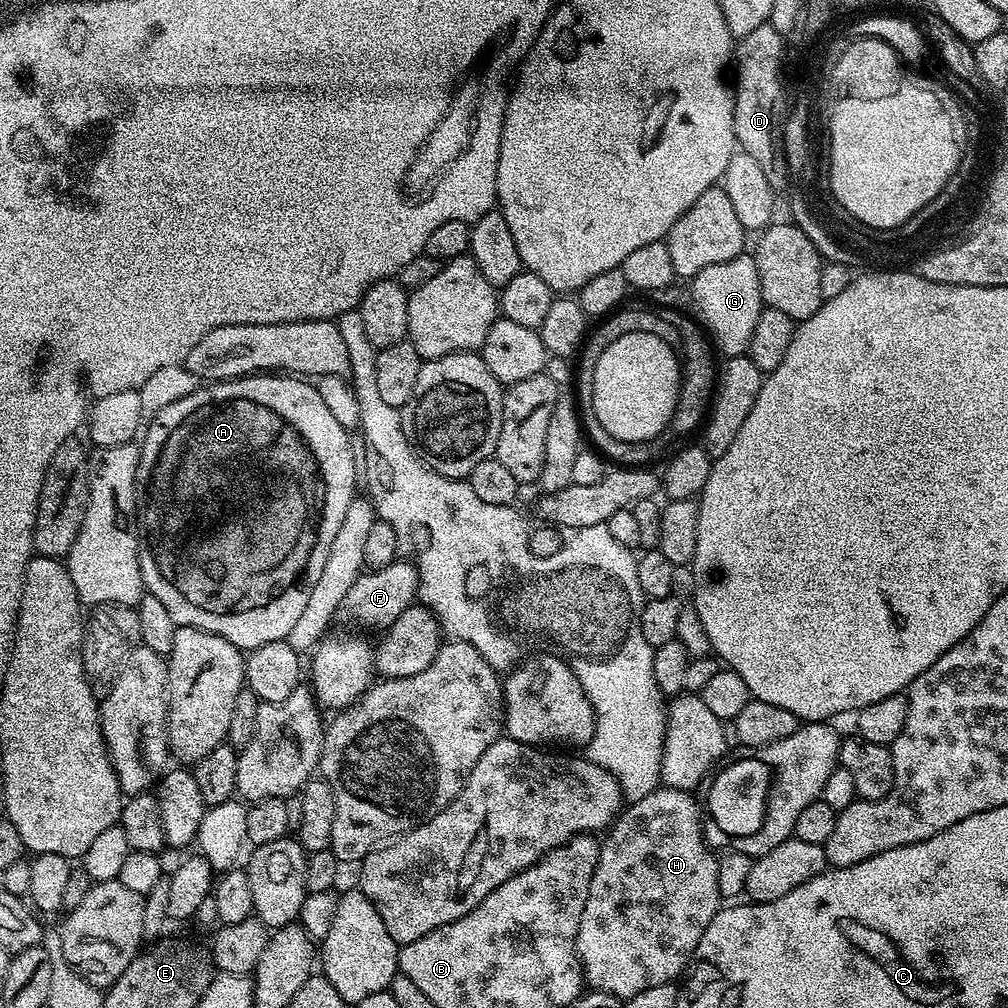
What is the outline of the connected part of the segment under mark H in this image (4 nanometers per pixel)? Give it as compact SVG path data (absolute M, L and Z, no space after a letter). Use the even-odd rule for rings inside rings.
M661 786L651 792L646 798L629 803L619 813L618 819L611 825L612 840L604 840L600 846L598 866L594 870L594 878L590 878L590 890L586 898L586 906L582 910L582 922L578 926L576 953L580 955L580 963L584 969L584 979L595 991L609 992L621 998L637 996L642 990L650 990L650 986L662 986L673 983L687 969L698 942L702 942L702 934L706 934L706 926L716 916L722 907L722 897L719 892L719 864L717 853L708 849L704 841L704 828L700 825L702 808L696 805L695 795L676 788Z

